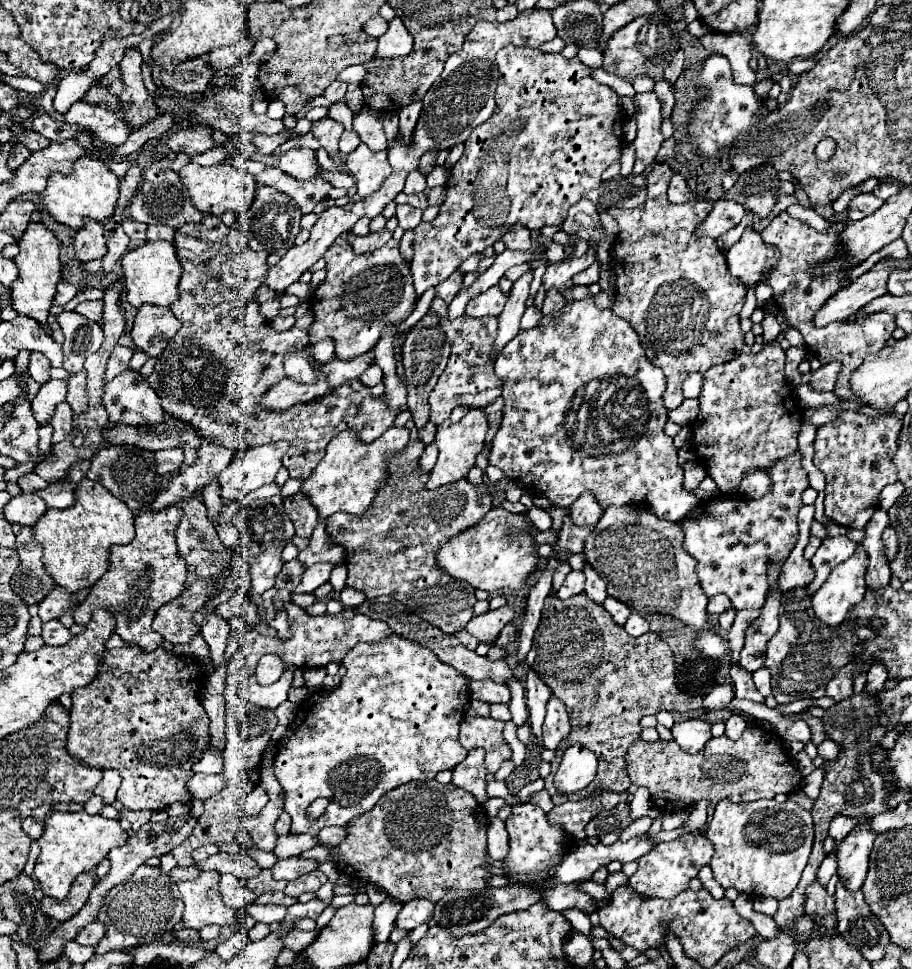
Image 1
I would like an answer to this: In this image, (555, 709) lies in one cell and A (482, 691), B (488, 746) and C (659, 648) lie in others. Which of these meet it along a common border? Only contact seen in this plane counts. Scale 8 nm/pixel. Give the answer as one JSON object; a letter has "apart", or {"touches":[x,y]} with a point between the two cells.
{"A":"apart","B":"apart","C":{"touches":[568,716]}}

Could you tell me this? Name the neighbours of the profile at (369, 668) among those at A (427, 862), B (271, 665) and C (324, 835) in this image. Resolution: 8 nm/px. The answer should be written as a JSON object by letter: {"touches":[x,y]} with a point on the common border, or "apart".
{"A":{"touches":[385,793]},"B":"apart","C":{"touches":[329,825]}}

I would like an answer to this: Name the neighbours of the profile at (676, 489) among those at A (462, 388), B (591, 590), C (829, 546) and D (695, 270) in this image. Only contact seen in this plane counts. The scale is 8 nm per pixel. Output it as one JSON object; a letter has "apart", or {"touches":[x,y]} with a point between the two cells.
{"A":{"touches":[498,376]},"B":"apart","C":"apart","D":{"touches":[645,355]}}

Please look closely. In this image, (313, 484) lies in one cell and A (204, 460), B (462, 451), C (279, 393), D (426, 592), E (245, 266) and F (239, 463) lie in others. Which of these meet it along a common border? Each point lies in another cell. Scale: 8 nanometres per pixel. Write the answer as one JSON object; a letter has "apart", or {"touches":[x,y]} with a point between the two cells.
{"A":"apart","B":"apart","C":"apart","D":{"touches":[375,490]},"E":{"touches":[342,431]},"F":"apart"}

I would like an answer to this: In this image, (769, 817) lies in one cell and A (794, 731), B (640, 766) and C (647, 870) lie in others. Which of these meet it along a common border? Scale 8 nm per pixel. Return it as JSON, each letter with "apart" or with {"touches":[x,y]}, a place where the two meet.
{"A":"apart","B":{"touches":[743,802]},"C":{"touches":[711,845]}}

